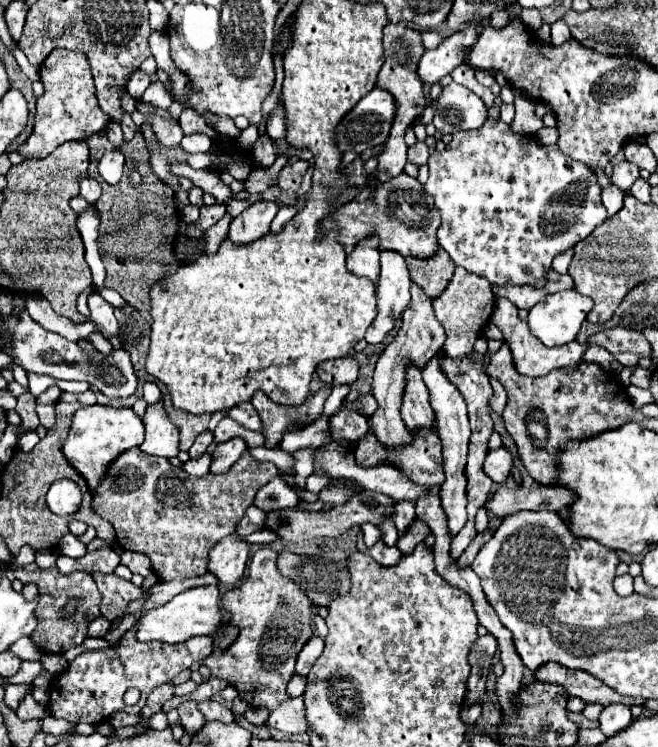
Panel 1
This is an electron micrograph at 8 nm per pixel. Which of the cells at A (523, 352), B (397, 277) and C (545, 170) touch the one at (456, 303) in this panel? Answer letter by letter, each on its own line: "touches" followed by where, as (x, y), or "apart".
A: touches (493, 307)
B: apart
C: touches (477, 275)

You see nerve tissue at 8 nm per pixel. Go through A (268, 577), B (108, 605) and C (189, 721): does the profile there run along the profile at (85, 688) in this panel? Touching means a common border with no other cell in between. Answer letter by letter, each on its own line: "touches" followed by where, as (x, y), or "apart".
A: touches (211, 651)
B: apart
C: apart

